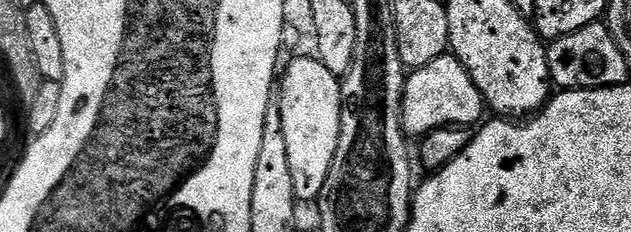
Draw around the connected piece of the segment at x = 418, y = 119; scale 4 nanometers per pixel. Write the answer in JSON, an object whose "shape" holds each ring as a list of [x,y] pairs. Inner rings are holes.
{"shape":[[[451,54],[434,58],[434,62],[415,69],[404,81],[402,122],[409,137],[423,138],[439,128],[479,125],[485,119],[484,112],[486,105],[478,86]]]}

